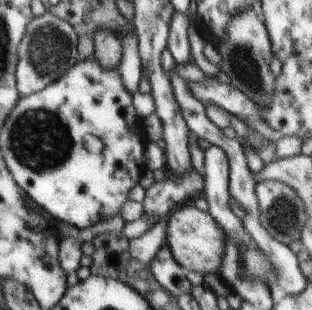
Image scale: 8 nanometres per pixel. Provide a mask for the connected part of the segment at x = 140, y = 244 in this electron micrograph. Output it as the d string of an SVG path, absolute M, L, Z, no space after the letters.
M160 218L144 235L129 241L129 255L142 264L150 265L157 252L165 245L166 229L166 219Z

